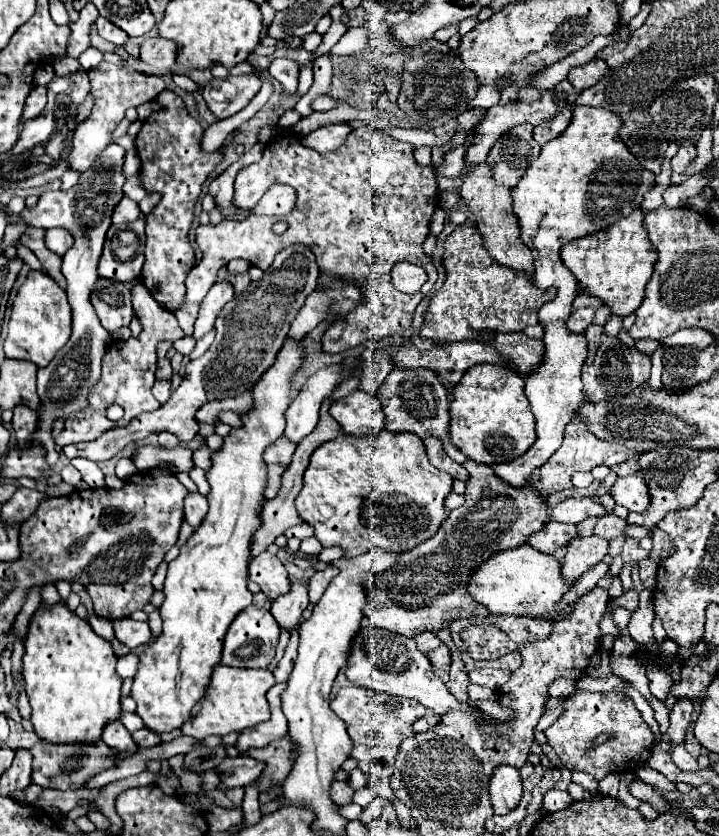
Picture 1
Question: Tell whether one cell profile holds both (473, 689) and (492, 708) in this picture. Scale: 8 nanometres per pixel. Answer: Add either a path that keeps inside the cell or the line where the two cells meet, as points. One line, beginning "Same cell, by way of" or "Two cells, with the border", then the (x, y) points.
Two cells, with the border (474, 703), (479, 700), (491, 700), (499, 702)

